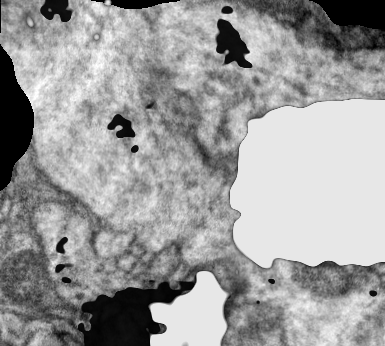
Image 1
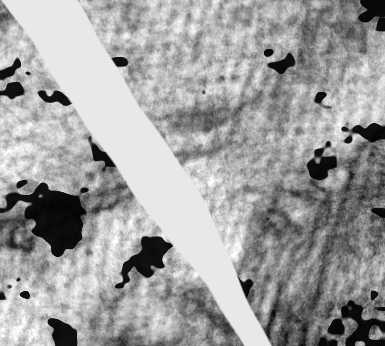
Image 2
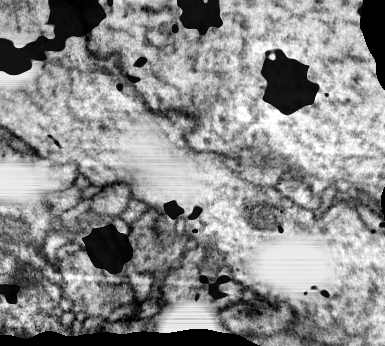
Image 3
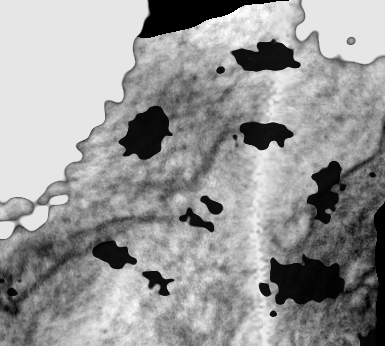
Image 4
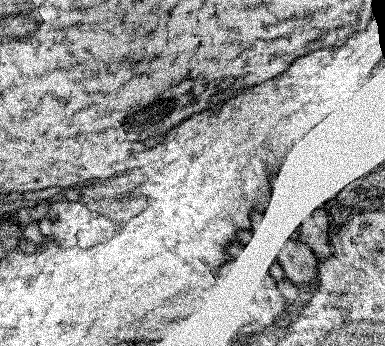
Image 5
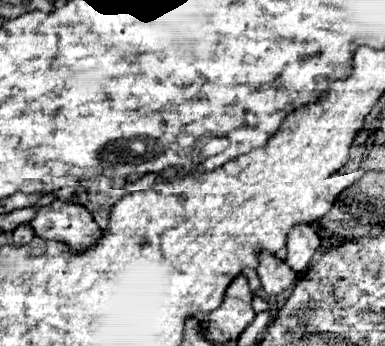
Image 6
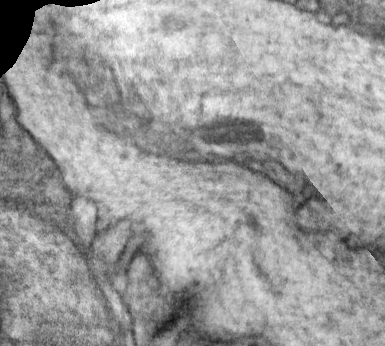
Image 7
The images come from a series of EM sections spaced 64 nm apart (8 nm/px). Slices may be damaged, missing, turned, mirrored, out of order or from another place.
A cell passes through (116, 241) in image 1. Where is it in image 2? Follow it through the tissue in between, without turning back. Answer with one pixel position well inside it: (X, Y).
(335, 177)

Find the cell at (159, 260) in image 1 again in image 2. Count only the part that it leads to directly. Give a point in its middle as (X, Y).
(305, 211)

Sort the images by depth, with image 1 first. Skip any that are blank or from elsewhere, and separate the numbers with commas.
1, 3, 4, 2, 7, 6, 5

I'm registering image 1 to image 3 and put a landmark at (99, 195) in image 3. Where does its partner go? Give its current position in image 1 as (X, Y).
(146, 265)

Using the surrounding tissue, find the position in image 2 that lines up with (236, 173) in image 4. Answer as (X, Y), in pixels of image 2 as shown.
(278, 106)

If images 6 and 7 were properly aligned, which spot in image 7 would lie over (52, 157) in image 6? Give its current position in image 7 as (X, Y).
(325, 185)

